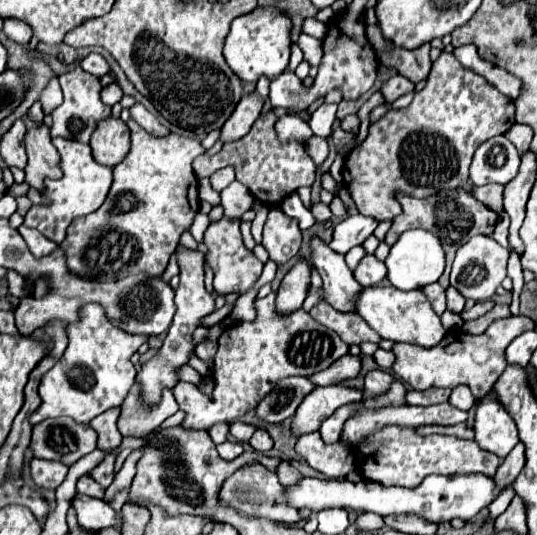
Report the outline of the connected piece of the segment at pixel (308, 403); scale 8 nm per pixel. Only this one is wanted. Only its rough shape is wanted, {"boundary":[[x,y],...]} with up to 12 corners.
{"boundary":[[344,384],[316,388],[300,402],[292,430],[316,432],[336,408],[362,402]]}

